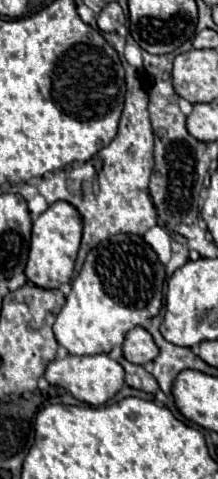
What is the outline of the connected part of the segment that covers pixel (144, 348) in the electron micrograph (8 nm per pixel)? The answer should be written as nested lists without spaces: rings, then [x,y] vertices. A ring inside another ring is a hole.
[[[133,328],[123,342],[123,356],[131,364],[147,364],[159,354],[159,348],[155,346],[151,334],[145,328]]]

